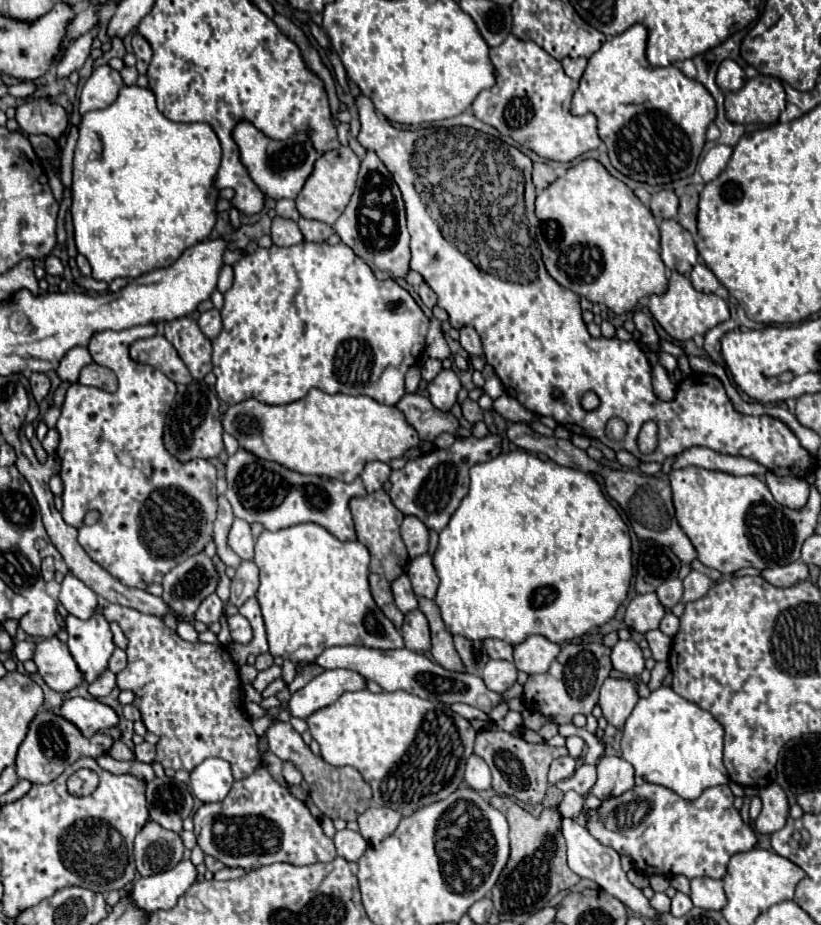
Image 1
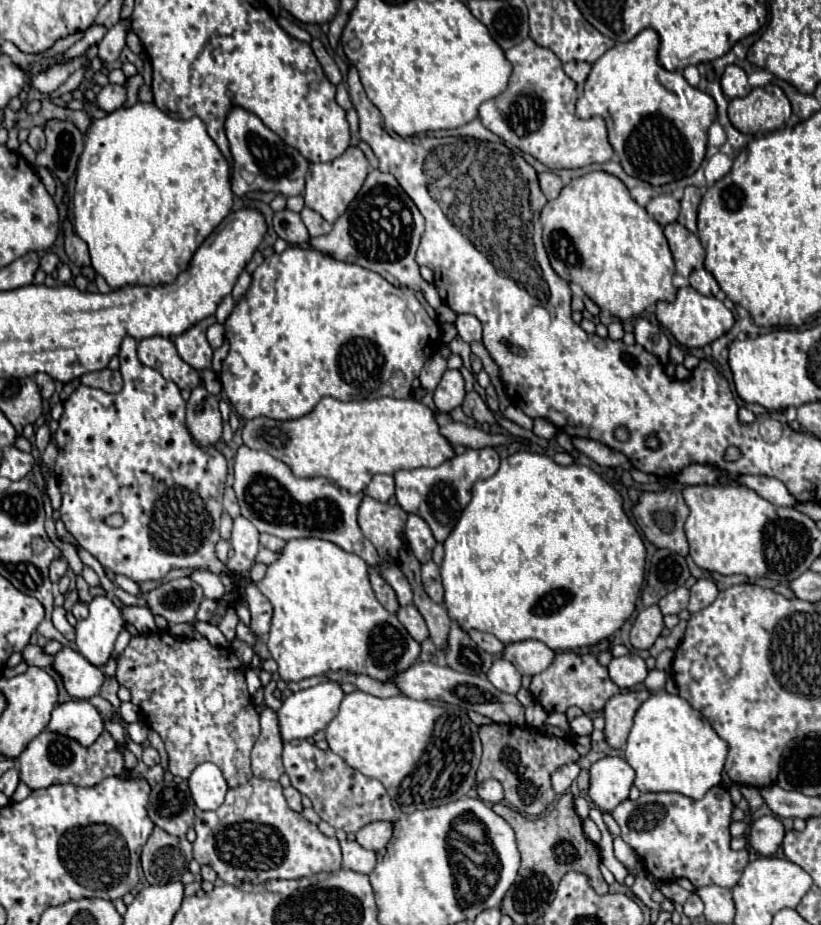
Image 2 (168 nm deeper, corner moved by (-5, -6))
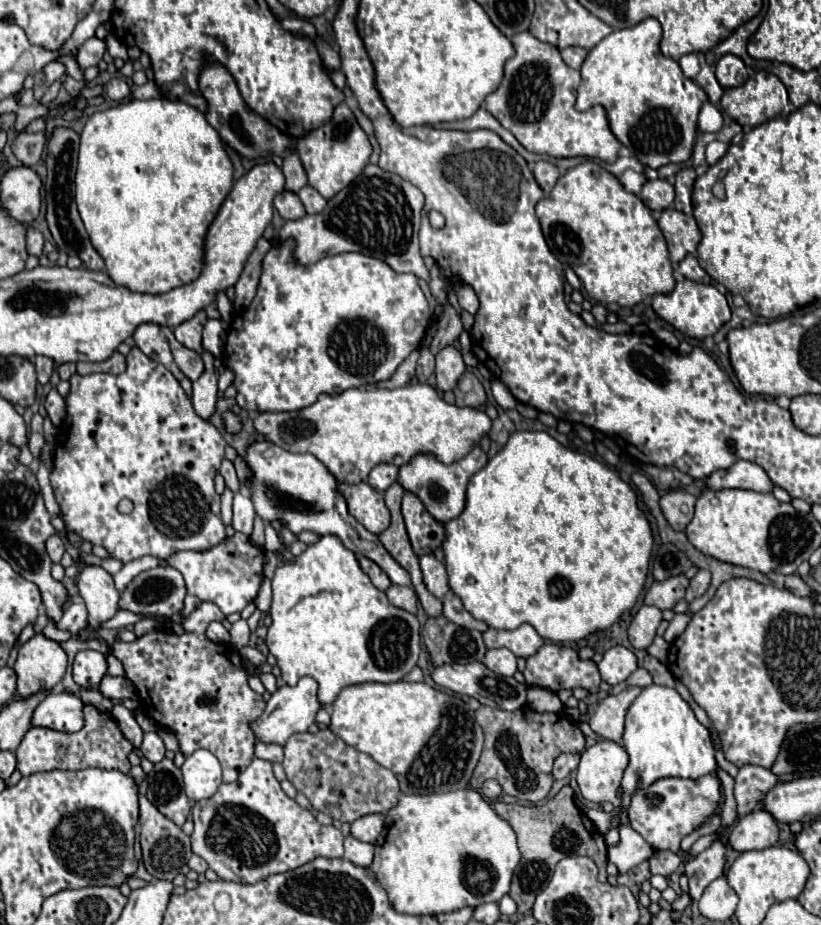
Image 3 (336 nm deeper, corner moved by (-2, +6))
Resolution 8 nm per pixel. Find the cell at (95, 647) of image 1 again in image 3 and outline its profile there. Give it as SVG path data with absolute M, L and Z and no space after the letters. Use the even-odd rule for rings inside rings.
M89 565L81 571L79 593L89 611L89 631L97 631L103 621L109 621L119 611L119 591L115 589L111 575L97 565Z

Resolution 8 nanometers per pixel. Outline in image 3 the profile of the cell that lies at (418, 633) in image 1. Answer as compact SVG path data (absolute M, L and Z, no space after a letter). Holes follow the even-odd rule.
M391 585L387 589L387 597L391 601L391 605L405 609L409 613L417 613L417 595L411 587L399 587L399 585Z

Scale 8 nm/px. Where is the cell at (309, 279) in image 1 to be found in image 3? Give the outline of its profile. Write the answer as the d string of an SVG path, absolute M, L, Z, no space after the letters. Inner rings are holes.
M293 239L267 251L255 301L233 321L227 335L223 361L235 373L237 405L247 411L299 411L313 405L319 393L339 393L349 387L387 381L405 357L421 345L431 323L429 305L415 275L399 275L385 261L363 253L329 255L311 265L297 263L293 253Z

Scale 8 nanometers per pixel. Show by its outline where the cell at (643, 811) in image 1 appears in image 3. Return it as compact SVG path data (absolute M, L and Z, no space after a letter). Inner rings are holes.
M711 773L699 779L677 779L667 777L659 779L653 785L635 791L631 797L627 815L629 825L655 849L655 851L671 851L677 853L683 861L691 861L693 857L687 851L681 851L681 839L693 831L693 827L699 827L709 813L717 809L721 801L721 785L719 779Z

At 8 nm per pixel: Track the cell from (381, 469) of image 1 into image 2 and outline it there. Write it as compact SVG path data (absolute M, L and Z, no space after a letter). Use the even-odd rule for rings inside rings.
M374 475L364 493L376 501L386 503L394 495L394 477L392 475Z

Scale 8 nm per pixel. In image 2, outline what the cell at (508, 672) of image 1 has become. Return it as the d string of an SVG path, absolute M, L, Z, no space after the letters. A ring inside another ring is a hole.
M496 659L494 665L488 671L488 679L490 683L504 691L504 693L512 693L516 695L520 689L520 673L514 669L514 665L506 659Z

